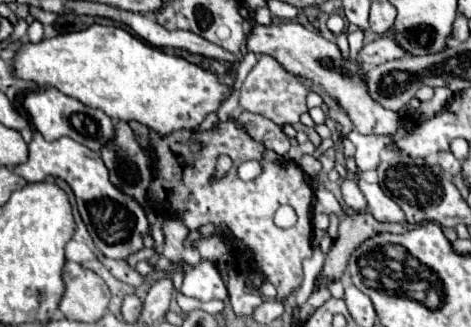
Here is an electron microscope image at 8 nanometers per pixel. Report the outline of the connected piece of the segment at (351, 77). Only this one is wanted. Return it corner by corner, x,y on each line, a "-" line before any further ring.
283,22
279,26
255,26
247,36
247,48
255,54
271,54
287,72
309,78
313,84
321,86
325,96
337,102
351,118
355,130
361,134
393,134
397,130
399,116
391,112
367,94
367,78
359,60
343,58
339,46
327,38
323,38
317,30
305,28
299,22

